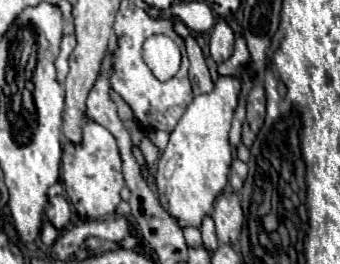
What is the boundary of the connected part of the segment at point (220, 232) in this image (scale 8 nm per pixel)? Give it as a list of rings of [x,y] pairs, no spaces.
[[[222,192],[216,198],[214,212],[212,212],[214,224],[216,224],[216,236],[224,244],[234,244],[238,240],[244,212],[240,206],[240,196],[236,192]]]

